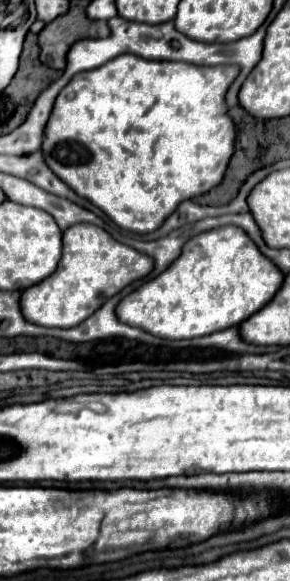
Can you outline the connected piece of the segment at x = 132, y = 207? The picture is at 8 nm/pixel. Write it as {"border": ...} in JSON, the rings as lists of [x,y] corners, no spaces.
{"border":[[[129,53],[115,57],[115,59],[103,63],[97,69],[83,71],[67,83],[67,87],[59,93],[59,97],[55,101],[51,119],[47,123],[43,147],[41,147],[45,161],[59,179],[63,179],[81,197],[85,197],[93,205],[97,205],[119,227],[123,227],[127,231],[135,231],[135,233],[151,233],[151,231],[155,231],[163,225],[163,221],[177,209],[177,205],[181,201],[203,195],[203,193],[211,191],[213,187],[217,187],[221,183],[225,169],[229,165],[229,159],[235,151],[235,125],[233,125],[233,119],[227,113],[225,93],[231,87],[231,83],[235,81],[237,75],[239,75],[239,67],[235,67],[235,65],[205,67],[205,65],[193,65],[193,63],[183,63],[183,61],[145,61],[143,57],[135,57],[135,55],[129,55]]]}

